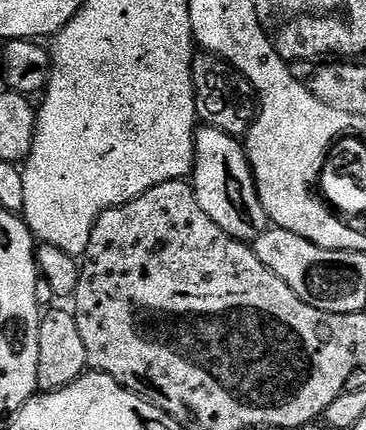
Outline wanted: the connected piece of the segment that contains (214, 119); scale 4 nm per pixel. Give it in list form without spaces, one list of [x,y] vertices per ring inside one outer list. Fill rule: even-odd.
[[[202,51],[193,57],[193,85],[197,99],[197,119],[204,127],[241,138],[253,127],[255,119],[255,89],[247,77],[227,60]]]

